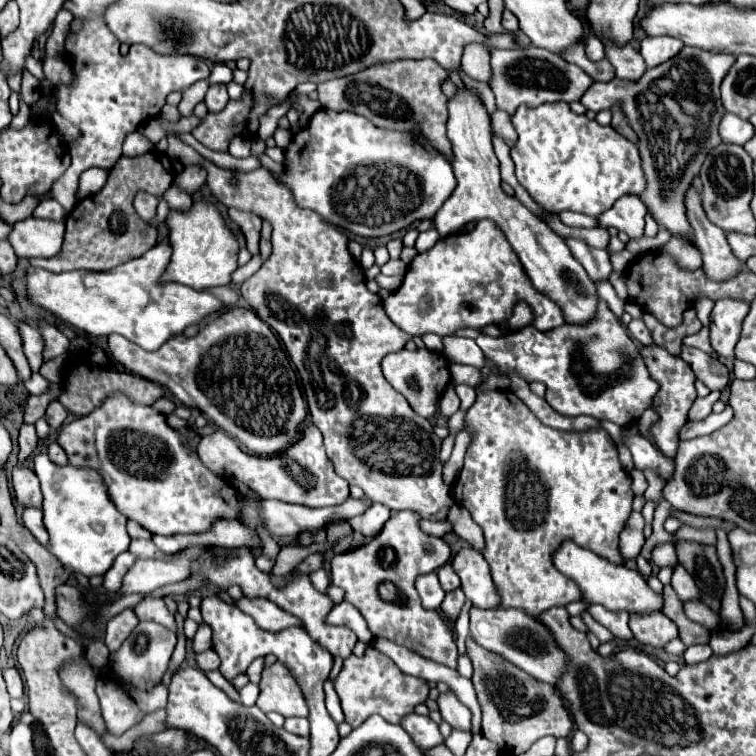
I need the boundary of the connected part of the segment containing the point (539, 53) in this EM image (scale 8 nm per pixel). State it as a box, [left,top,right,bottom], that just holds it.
[491,45,593,113]

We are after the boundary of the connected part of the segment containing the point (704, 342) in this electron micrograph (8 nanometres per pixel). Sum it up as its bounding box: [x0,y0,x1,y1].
[683,327,715,353]

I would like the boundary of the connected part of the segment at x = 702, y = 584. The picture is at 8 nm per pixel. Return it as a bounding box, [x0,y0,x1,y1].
[673,541,725,597]

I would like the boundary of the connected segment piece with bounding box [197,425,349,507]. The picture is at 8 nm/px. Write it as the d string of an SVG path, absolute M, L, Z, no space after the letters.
M315 425L303 427L303 439L291 445L283 457L255 457L247 455L235 445L223 431L215 431L201 439L199 443L199 459L207 469L211 469L221 479L233 479L245 483L253 493L261 499L279 499L285 503L299 503L307 507L327 507L335 503L343 503L349 497L349 483L341 479L335 471L331 461L325 455L323 435Z

